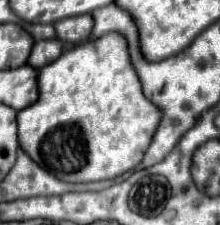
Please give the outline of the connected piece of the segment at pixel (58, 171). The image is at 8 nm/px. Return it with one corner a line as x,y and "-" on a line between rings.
105,34
95,42
83,42
63,52
51,66
39,70
39,100
17,112
19,146
47,172
63,182
113,180
137,166
159,124
161,110
141,90
137,72
131,66
127,42
121,34

